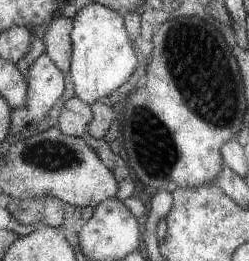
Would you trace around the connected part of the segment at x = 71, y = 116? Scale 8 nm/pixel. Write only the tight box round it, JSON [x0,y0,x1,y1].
[54,96,93,137]

